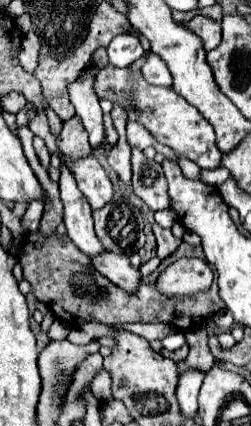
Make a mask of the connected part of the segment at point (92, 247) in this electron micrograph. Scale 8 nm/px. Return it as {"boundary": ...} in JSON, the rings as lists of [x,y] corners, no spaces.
{"boundary":[[[61,166],[59,190],[61,190],[63,206],[65,206],[65,210],[63,210],[63,222],[67,226],[69,238],[87,256],[103,254],[105,248],[103,248],[103,244],[99,242],[99,238],[95,236],[95,230],[93,230],[91,206],[87,204],[85,196],[79,192],[73,174],[65,166]]]}

